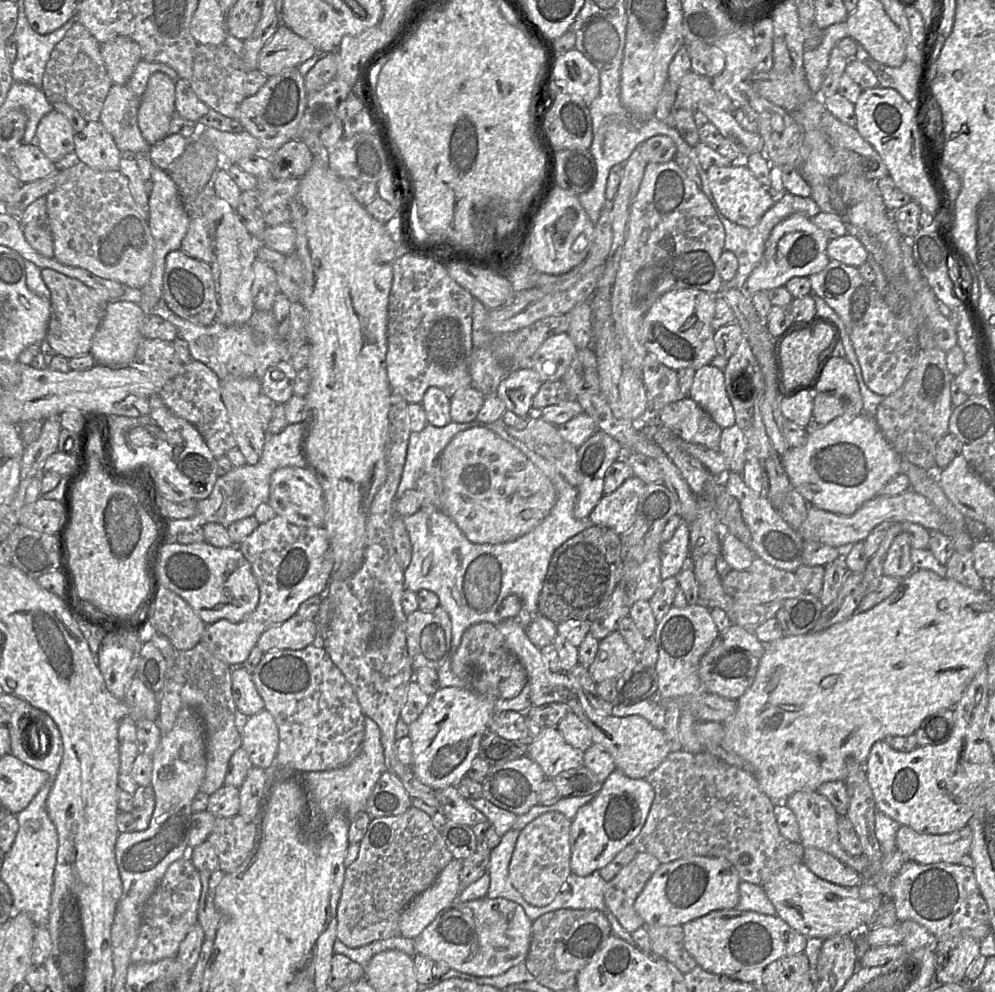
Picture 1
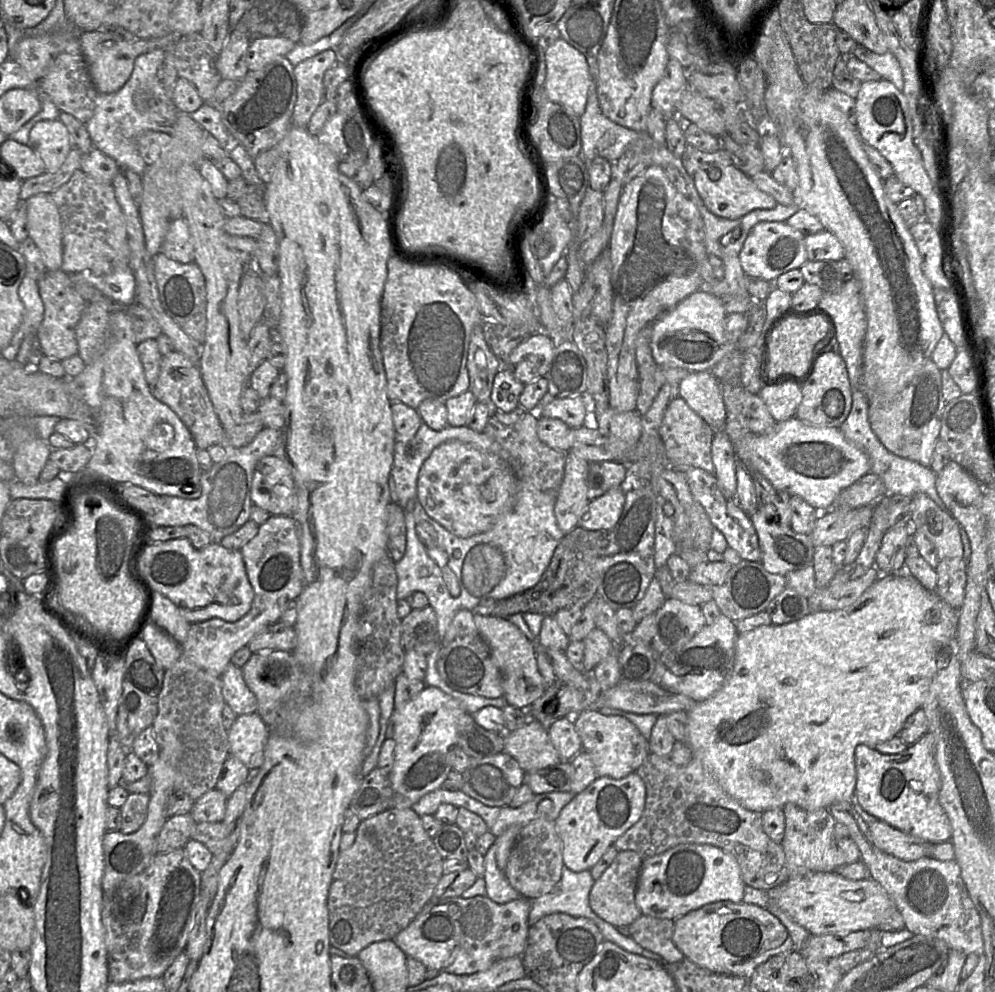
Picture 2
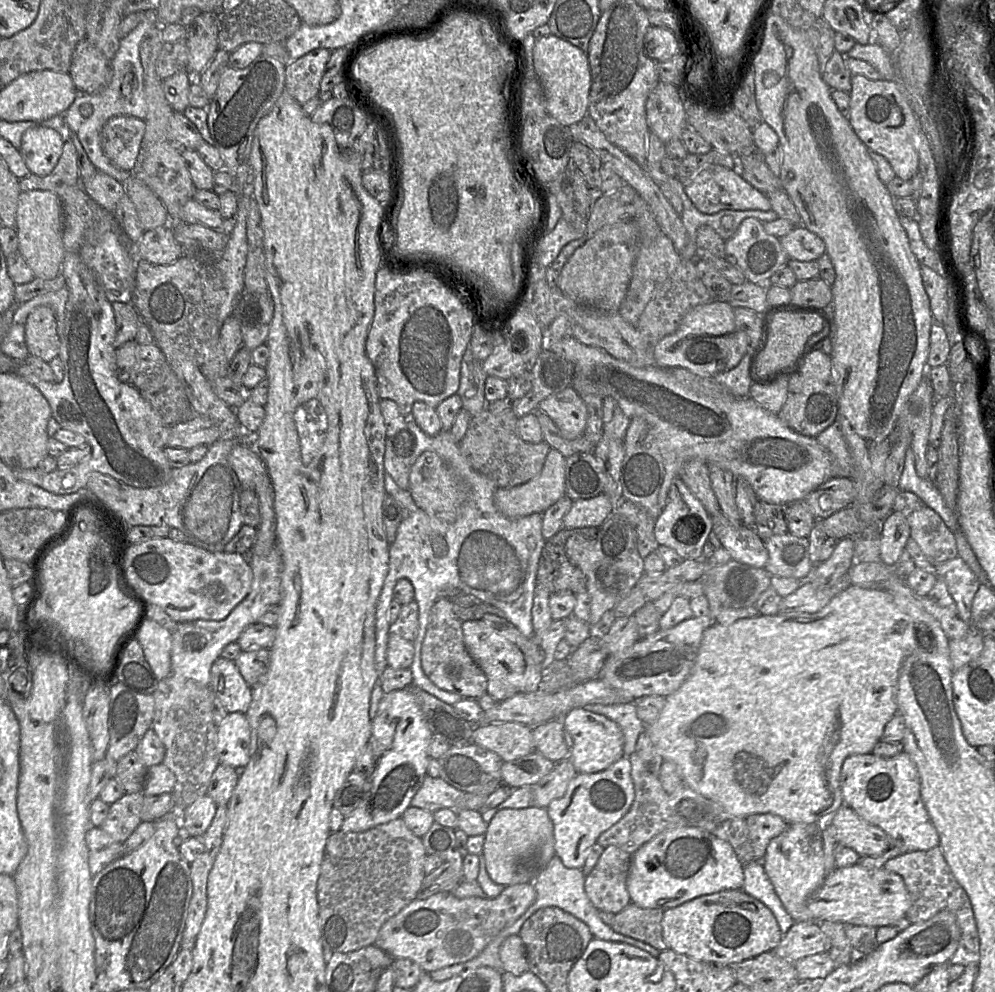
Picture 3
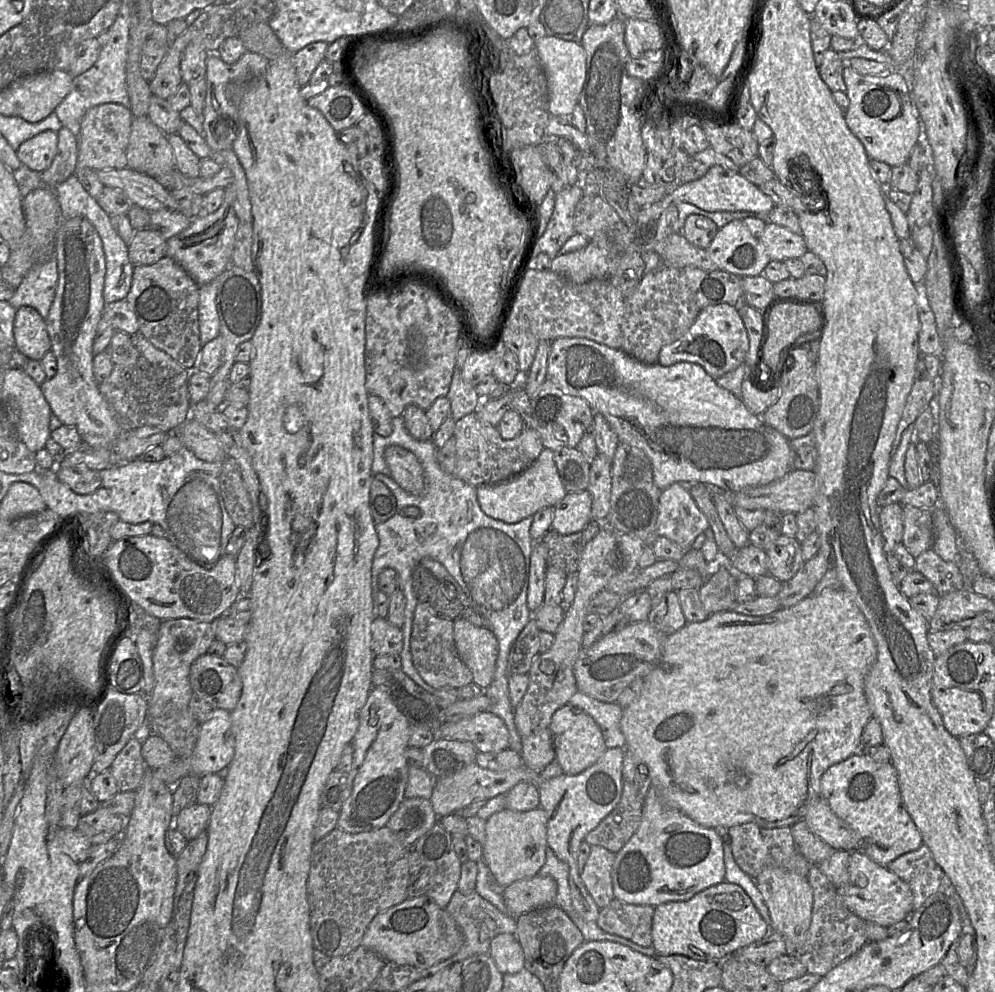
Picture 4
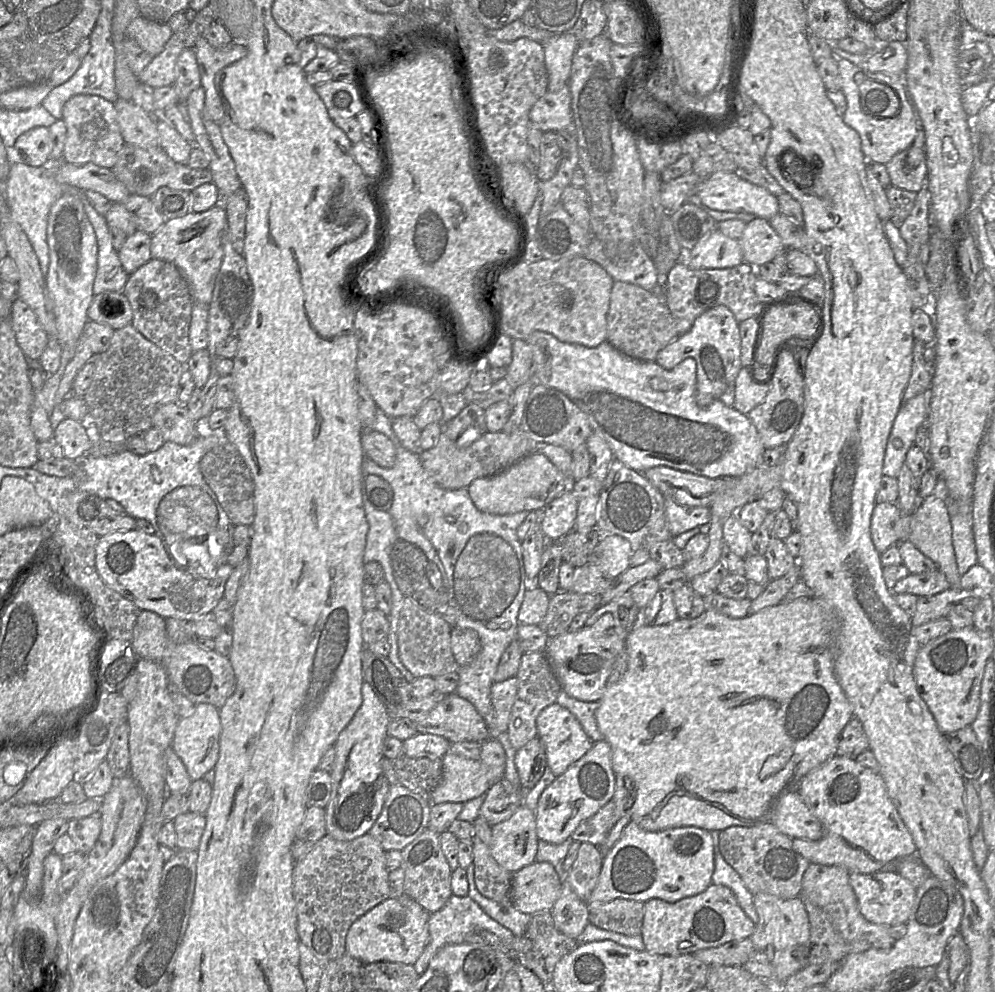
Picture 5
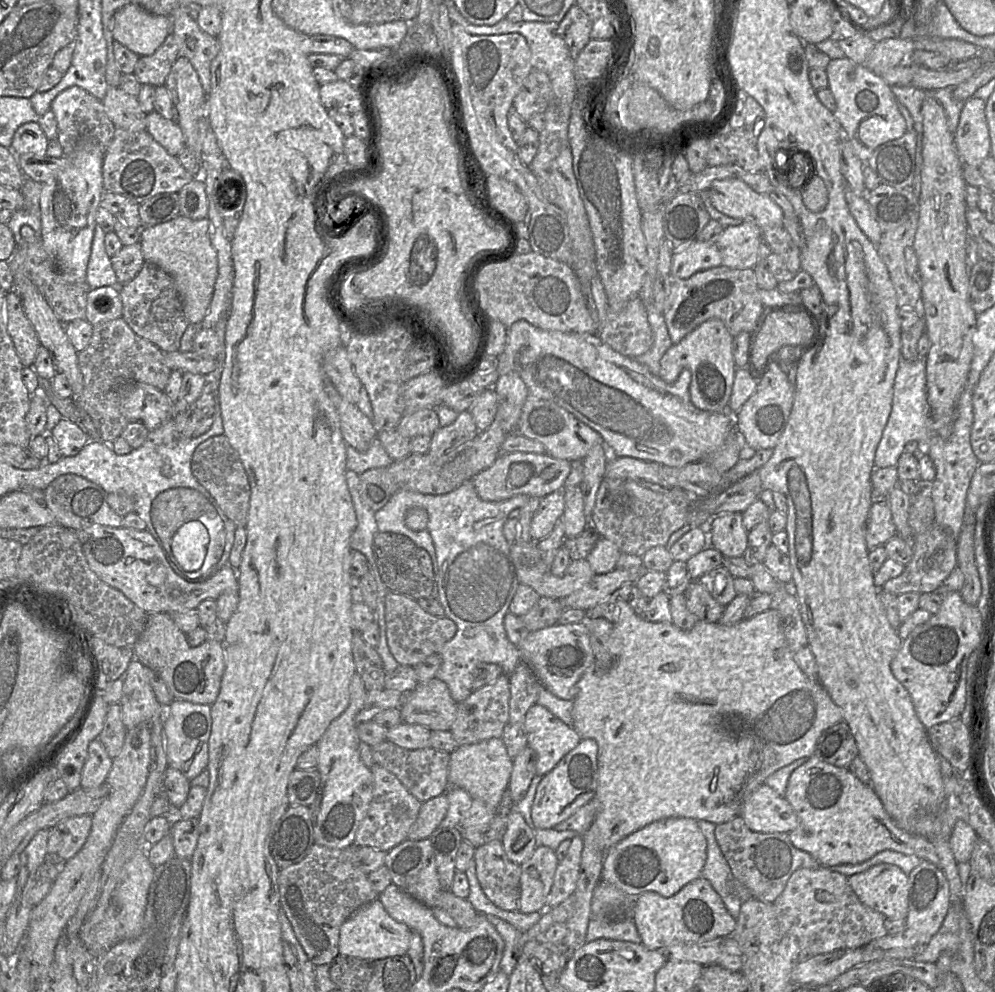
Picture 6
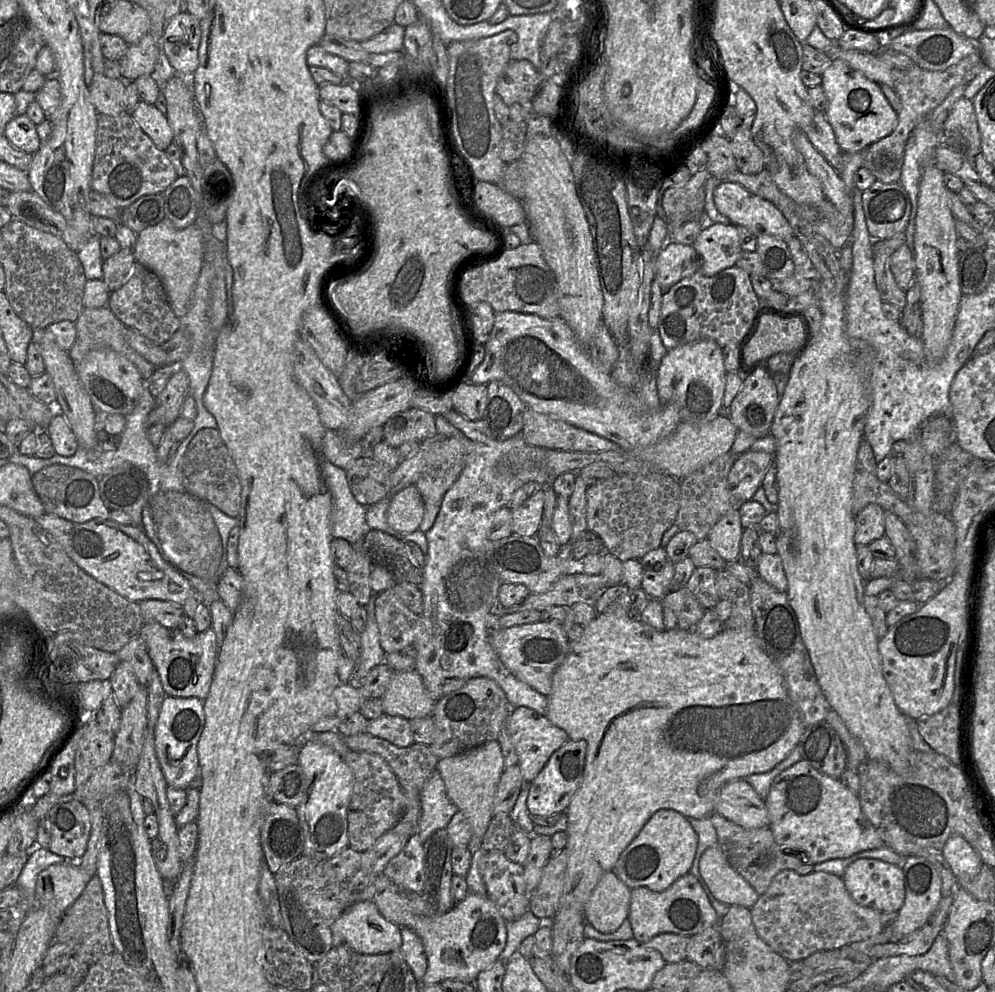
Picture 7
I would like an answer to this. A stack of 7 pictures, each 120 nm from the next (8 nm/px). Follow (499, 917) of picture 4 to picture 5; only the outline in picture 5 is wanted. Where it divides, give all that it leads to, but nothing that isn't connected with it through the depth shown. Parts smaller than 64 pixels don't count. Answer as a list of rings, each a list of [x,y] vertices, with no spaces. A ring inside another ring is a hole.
[[[451,895],[445,905],[437,912],[430,915],[429,921],[429,941],[425,949],[417,961],[413,964],[417,974],[421,976],[427,969],[431,958],[443,946],[448,944],[462,944],[465,943],[465,937],[474,931],[485,930],[495,935],[500,944],[504,948],[509,948],[511,951],[511,943],[515,936],[514,934],[500,923],[487,915],[483,909],[470,897],[458,897]]]

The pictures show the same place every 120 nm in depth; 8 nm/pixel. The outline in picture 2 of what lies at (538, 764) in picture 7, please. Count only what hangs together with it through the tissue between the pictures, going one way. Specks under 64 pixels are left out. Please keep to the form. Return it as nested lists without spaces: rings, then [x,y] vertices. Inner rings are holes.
[[[587,708],[572,717],[583,751],[592,759],[598,778],[624,778],[636,772],[650,754],[648,739],[633,723],[622,716],[603,715],[596,708]]]

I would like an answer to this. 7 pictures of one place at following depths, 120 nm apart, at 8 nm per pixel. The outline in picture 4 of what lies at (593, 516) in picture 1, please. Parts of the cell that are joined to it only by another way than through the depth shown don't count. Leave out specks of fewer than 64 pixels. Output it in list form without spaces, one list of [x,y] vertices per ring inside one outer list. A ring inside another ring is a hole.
[[[588,491],[567,493],[553,507],[551,531],[562,535],[581,531],[592,522],[591,506],[592,498]]]

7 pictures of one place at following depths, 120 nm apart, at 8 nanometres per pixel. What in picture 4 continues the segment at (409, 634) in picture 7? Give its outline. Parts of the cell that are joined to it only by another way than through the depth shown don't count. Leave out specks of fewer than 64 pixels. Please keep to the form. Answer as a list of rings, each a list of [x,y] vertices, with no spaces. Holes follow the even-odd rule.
[[[418,603],[415,608],[410,637],[410,653],[413,665],[420,676],[432,687],[459,688],[473,682],[469,668],[459,657],[453,637],[453,620],[440,616],[427,604]]]

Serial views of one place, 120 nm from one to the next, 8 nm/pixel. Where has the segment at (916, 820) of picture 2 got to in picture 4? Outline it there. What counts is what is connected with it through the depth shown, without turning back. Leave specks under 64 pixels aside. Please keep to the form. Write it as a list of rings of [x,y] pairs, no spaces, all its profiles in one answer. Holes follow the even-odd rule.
[[[863,753],[829,767],[821,777],[821,797],[860,838],[857,851],[881,866],[921,847],[922,835],[907,812],[900,793],[898,773],[891,762],[878,763]]]

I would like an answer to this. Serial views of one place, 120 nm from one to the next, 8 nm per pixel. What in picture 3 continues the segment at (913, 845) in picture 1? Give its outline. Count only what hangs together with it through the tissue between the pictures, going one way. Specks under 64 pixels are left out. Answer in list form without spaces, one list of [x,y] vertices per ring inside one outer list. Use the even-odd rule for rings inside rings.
[[[846,805],[835,812],[829,825],[836,830],[837,842],[853,849],[860,857],[880,857],[891,846],[881,828],[867,822]]]

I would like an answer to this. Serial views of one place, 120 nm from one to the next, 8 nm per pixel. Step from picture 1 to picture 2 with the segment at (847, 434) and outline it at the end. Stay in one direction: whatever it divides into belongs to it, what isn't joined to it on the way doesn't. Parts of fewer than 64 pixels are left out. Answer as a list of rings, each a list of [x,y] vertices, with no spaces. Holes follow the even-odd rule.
[[[797,417],[776,423],[774,429],[765,434],[751,431],[743,433],[734,441],[734,450],[739,462],[749,469],[764,475],[774,488],[803,498],[819,512],[831,509],[840,492],[870,472],[867,455],[848,441],[839,427],[820,427],[810,425]]]

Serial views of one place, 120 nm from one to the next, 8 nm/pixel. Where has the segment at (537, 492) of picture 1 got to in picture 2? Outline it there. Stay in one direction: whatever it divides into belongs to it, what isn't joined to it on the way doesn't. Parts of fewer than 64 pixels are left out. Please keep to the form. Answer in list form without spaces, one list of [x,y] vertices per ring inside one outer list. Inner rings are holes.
[[[458,440],[446,441],[434,448],[423,463],[417,480],[417,499],[427,515],[461,538],[488,531],[503,513],[512,508],[518,490],[519,482],[506,460]]]

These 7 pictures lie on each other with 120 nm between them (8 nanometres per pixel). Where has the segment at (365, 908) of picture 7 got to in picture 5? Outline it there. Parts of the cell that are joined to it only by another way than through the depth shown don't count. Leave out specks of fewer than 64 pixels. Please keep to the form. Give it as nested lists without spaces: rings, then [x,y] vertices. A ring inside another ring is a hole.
[[[406,895],[389,898],[359,917],[346,935],[346,954],[363,964],[397,962],[413,965],[429,941],[430,913]]]

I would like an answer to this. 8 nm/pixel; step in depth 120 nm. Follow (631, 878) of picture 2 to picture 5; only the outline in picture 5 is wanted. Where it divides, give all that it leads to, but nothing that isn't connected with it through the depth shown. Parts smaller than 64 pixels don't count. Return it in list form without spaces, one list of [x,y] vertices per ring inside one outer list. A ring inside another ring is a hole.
[[[581,842],[572,868],[566,873],[564,882],[583,901],[588,900],[595,888],[603,865],[604,855],[599,847]]]

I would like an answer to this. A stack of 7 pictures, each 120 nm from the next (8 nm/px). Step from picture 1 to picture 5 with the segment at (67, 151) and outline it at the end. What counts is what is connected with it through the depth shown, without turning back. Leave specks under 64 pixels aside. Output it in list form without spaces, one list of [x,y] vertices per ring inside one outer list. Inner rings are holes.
[[[40,126],[28,130],[7,150],[10,164],[21,161],[34,167],[43,166],[52,152],[49,128]]]

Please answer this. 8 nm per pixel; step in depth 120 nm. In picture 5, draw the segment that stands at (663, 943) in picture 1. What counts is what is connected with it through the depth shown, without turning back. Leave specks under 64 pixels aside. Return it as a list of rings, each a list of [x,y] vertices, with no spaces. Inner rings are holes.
[[[627,899],[592,905],[589,907],[589,923],[627,936],[642,936],[644,906],[643,902]]]

